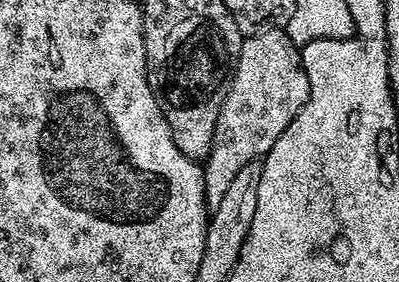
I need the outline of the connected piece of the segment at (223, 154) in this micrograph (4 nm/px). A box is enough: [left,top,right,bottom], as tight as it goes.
[203,28,309,209]

